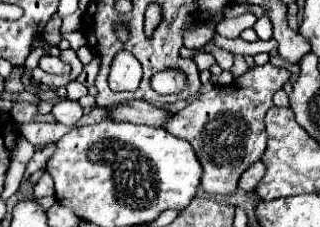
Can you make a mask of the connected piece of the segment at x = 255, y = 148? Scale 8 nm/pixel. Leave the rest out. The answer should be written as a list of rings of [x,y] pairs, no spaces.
[[[270,62],[264,66],[250,68],[244,76],[236,78],[228,86],[212,88],[196,96],[186,108],[182,108],[170,124],[166,122],[166,130],[178,138],[188,140],[198,160],[204,168],[202,188],[212,196],[232,196],[238,190],[238,180],[248,166],[260,160],[266,150],[266,130],[264,130],[264,114],[274,106],[272,96],[282,88],[282,84],[290,78],[290,72],[284,68],[276,68]]]

